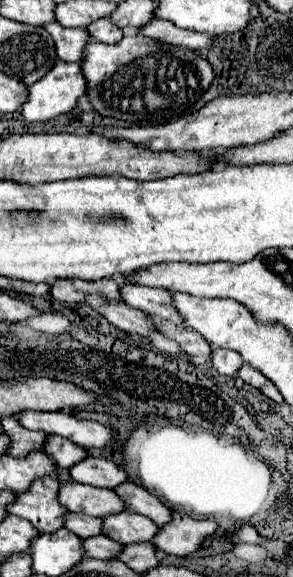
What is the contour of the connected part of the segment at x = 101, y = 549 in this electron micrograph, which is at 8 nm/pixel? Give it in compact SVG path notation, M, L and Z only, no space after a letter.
M94 536L90 540L86 540L86 554L90 558L98 558L98 560L116 560L118 554L122 552L124 544L108 538L108 536Z

